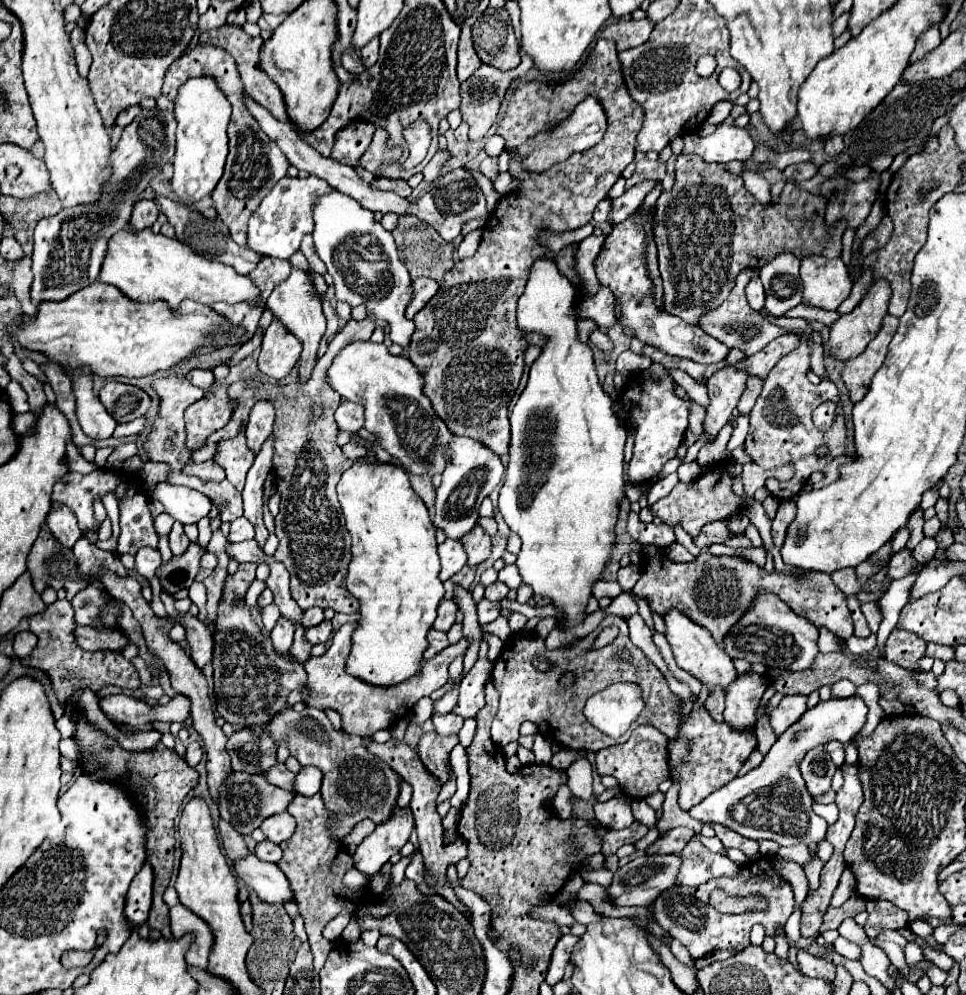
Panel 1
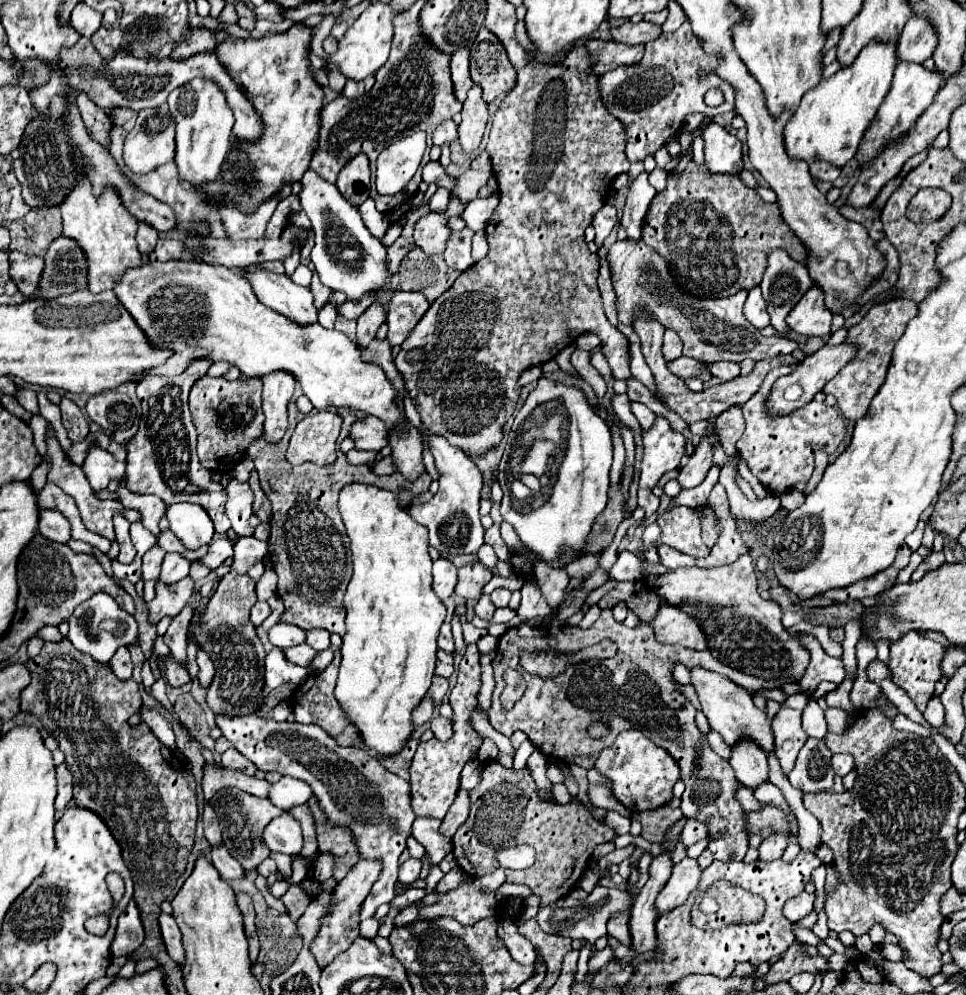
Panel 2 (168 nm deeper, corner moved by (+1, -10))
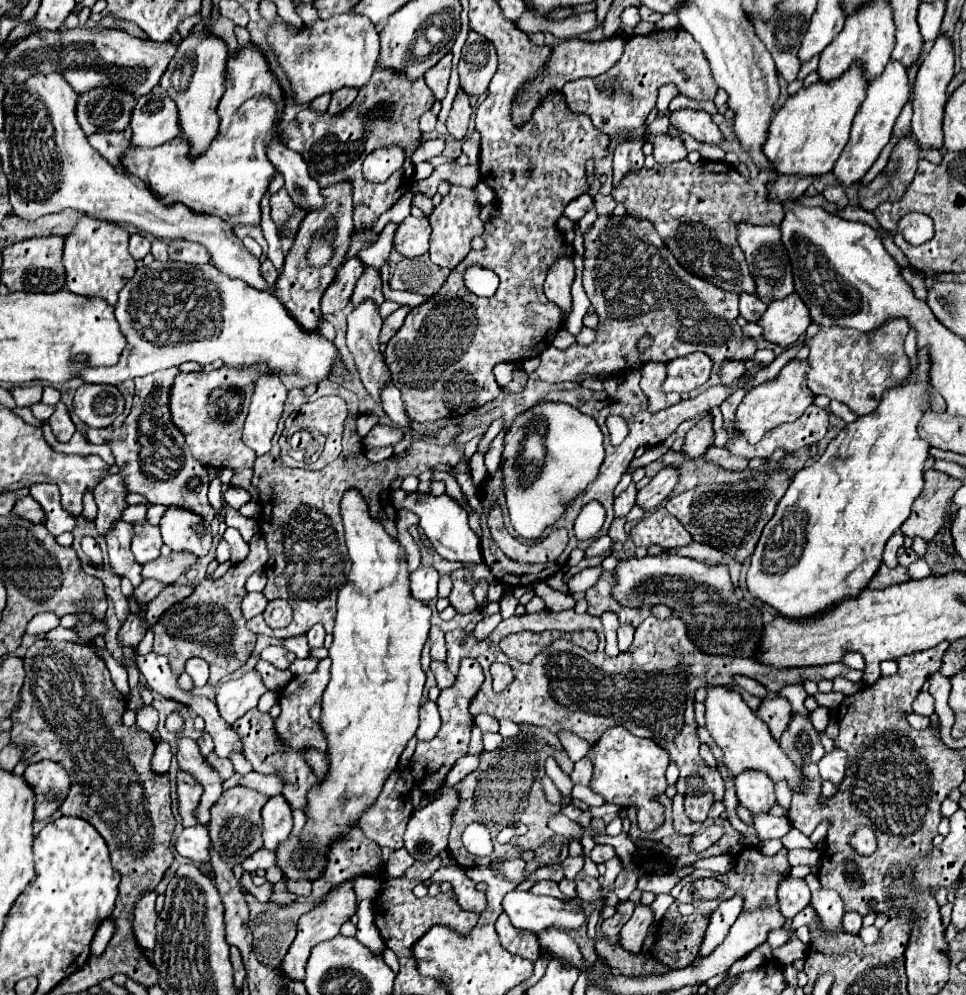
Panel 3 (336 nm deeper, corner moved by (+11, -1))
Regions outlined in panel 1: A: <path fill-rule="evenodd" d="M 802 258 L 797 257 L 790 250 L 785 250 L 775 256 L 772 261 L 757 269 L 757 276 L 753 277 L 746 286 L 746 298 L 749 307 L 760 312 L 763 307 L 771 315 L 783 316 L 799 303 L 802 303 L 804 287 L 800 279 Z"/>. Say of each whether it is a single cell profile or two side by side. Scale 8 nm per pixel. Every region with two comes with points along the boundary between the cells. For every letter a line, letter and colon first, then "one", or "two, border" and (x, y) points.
A: two, border (757, 274), (764, 291), (764, 307)

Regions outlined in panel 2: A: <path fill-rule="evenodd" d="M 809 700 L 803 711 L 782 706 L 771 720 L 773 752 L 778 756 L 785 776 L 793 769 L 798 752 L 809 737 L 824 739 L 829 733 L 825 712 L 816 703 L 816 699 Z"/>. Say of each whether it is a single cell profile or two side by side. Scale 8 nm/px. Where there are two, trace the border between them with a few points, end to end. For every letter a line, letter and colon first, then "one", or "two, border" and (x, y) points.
A: two, border (802, 711), (801, 727), (809, 736)

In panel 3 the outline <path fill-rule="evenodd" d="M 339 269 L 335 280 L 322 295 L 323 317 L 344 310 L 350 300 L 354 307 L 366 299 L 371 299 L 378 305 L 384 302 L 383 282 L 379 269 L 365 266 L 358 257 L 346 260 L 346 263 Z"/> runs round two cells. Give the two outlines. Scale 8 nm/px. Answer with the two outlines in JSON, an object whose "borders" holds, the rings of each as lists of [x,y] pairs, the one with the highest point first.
{"borders":[[[[353,257],[346,260],[342,268],[339,268],[338,275],[326,288],[321,298],[323,317],[346,308],[346,304],[351,300],[356,281],[360,278],[361,272],[364,272],[364,267],[365,265],[360,262],[358,257]]],[[[365,266],[364,272],[361,272],[360,278],[356,281],[351,301],[355,306],[361,304],[361,301],[371,299],[375,304],[381,305],[384,302],[382,290],[382,278],[379,269],[373,266]]]]}

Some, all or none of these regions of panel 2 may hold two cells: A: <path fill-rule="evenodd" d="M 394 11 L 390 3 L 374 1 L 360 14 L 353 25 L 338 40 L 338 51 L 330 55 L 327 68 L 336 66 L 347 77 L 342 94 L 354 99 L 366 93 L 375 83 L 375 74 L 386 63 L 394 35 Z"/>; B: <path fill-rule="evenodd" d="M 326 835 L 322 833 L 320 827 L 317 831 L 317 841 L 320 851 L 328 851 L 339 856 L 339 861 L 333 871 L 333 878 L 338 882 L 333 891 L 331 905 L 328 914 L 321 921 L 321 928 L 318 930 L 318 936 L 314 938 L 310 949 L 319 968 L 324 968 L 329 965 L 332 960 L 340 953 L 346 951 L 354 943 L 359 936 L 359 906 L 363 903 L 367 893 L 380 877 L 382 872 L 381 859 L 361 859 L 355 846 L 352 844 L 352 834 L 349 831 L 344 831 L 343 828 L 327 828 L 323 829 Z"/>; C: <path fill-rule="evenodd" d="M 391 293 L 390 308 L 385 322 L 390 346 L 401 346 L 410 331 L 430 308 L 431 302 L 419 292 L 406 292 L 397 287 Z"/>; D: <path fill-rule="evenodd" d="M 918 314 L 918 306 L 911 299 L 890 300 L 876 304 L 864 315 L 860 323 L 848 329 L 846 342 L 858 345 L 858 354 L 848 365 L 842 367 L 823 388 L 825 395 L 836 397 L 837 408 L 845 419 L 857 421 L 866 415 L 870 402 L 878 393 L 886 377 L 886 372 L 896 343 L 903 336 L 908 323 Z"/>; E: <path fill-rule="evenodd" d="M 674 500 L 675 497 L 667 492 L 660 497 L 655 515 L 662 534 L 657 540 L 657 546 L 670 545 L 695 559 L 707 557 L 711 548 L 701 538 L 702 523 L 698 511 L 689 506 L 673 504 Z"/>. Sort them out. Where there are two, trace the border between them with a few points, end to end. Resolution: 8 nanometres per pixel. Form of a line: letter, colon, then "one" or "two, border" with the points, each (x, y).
A: two, border (374, 74), (368, 74), (359, 80), (347, 80)
B: two, border (361, 859), (348, 870), (338, 882)
C: one
D: one
E: one

